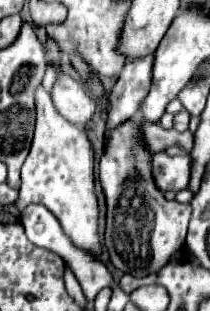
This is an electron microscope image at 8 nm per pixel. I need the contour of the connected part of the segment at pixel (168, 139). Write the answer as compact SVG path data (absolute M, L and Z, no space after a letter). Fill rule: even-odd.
M142 124L142 140L146 140L146 148L150 148L152 154L164 152L168 146L182 146L186 152L192 150L192 134L176 132L176 130L164 130L160 124Z

